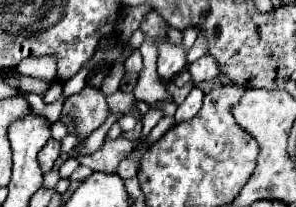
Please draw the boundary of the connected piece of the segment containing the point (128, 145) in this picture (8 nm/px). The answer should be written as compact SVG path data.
M117 137L115 141L105 141L103 147L93 153L93 155L81 155L79 163L93 169L93 171L101 171L101 173L115 173L117 165L121 163L121 159L125 159L131 151L133 151L135 143L125 139L125 137Z

